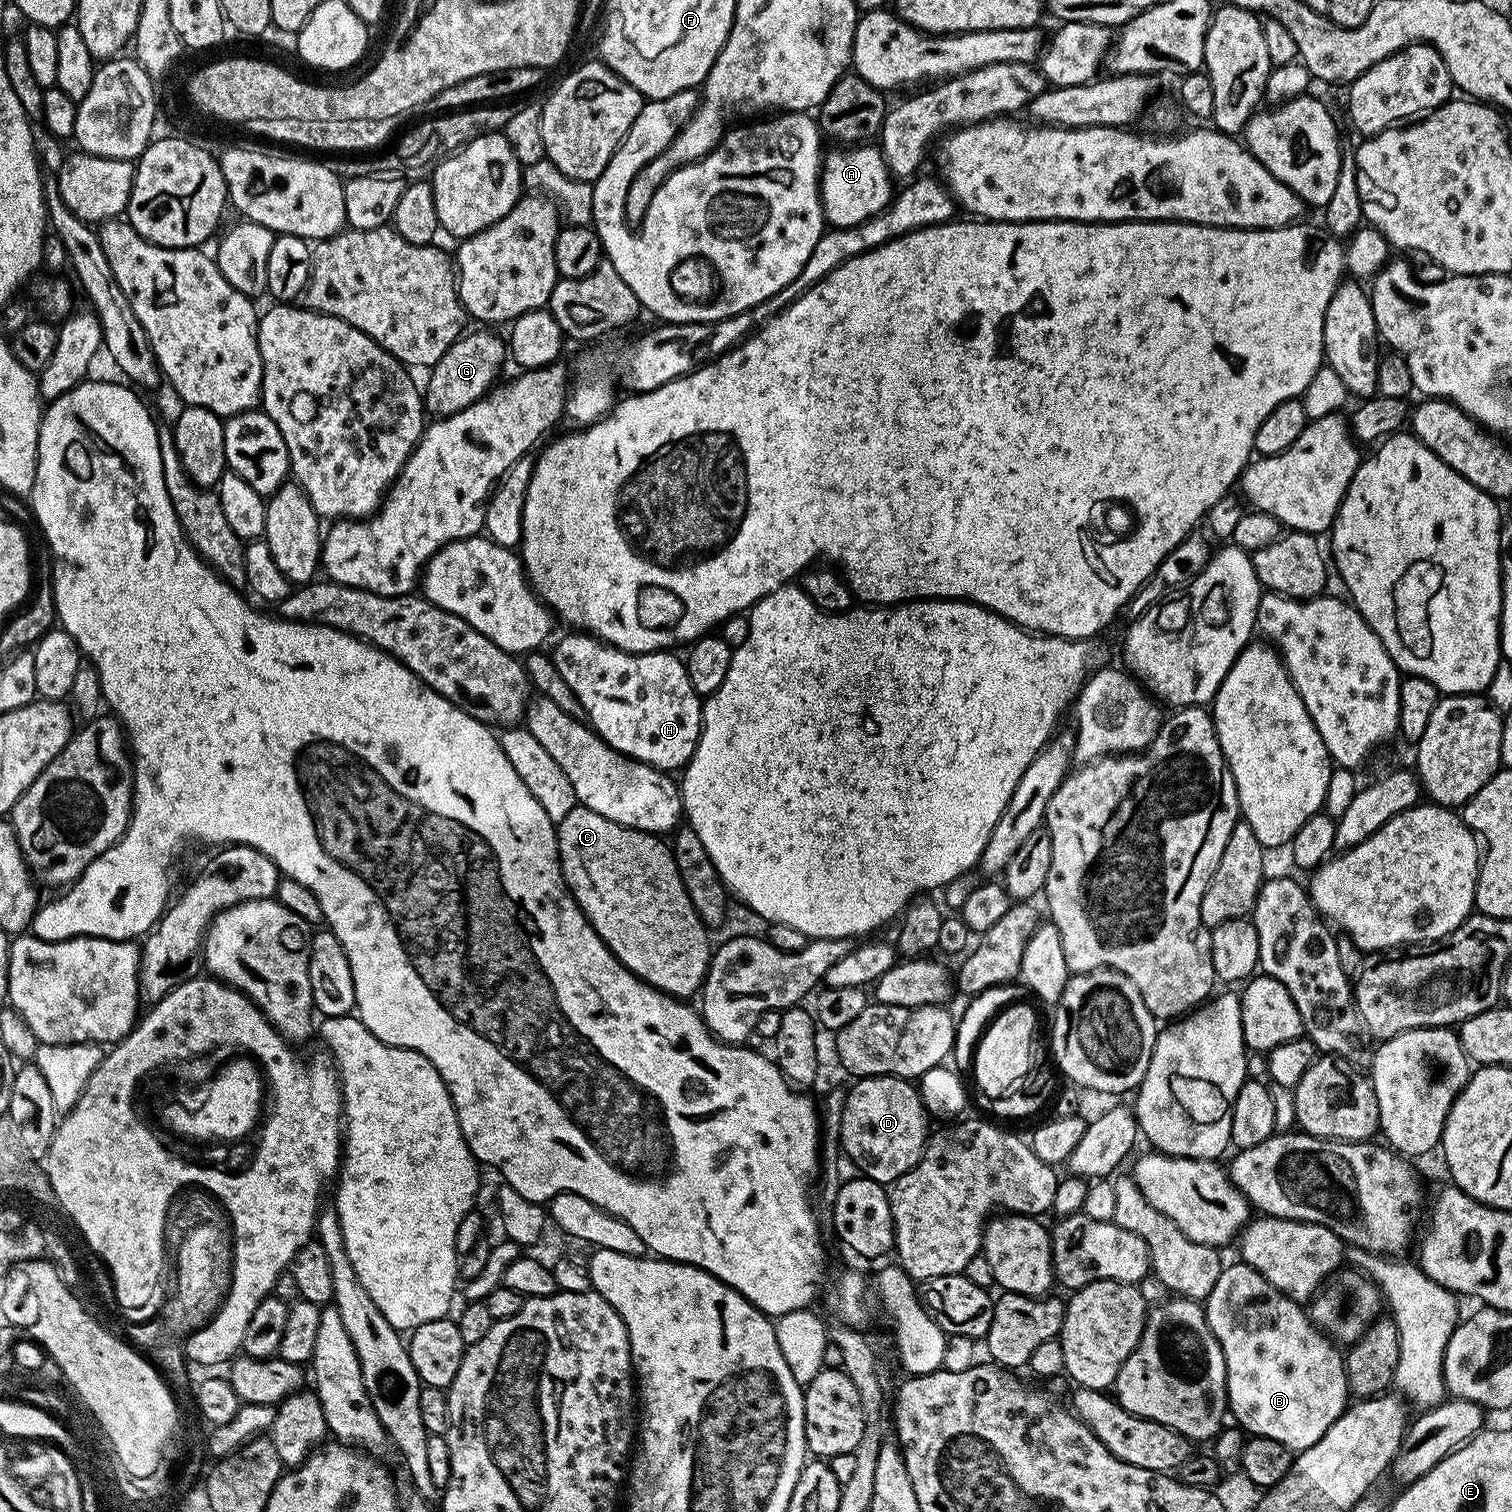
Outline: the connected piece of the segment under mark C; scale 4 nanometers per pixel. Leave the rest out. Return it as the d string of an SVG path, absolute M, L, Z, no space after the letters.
M577 806L570 810L569 814L555 825L555 830L556 850L560 854L560 871L564 874L564 882L568 886L568 891L576 900L577 906L583 910L586 919L592 923L594 930L602 938L602 942L616 955L616 960L622 962L622 966L629 968L638 979L645 980L650 987L658 989L659 992L677 998L692 998L688 997L692 995L695 997L704 987L704 978L708 974L708 964L712 960L714 944L708 941L709 929L705 928L704 923L698 918L698 914L686 894L686 886L678 874L678 866L672 857L671 847L665 841L663 844L660 841L663 839L659 835L633 828L624 828L618 822L610 822L610 818L602 818L602 814L594 814L594 810L583 806Z

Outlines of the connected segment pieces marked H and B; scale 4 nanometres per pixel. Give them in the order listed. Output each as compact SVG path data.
M568 634L572 636L564 636L556 644L556 652L551 653L554 666L558 668L558 674L562 674L562 678L566 678L566 686L570 686L570 690L574 690L574 694L578 694L578 702L582 702L582 706L586 710L590 727L597 736L603 738L615 752L620 752L633 761L648 764L652 768L658 768L665 774L675 773L677 770L683 769L688 761L692 759L694 750L700 741L700 726L704 722L704 714L702 711L702 698L694 690L694 686L690 686L690 674L688 673L688 665L683 659L680 660L672 650L661 650L658 652L624 652L621 648L615 648L612 644L605 644L602 640L597 640L591 634Z
M1235 1263L1224 1267L1214 1290L1210 1290L1202 1304L1206 1322L1214 1338L1218 1338L1226 1362L1228 1412L1245 1433L1282 1442L1293 1453L1302 1453L1314 1446L1349 1407L1345 1353L1312 1323L1309 1313L1305 1309L1303 1312L1297 1301L1270 1286L1270 1282L1250 1265Z

